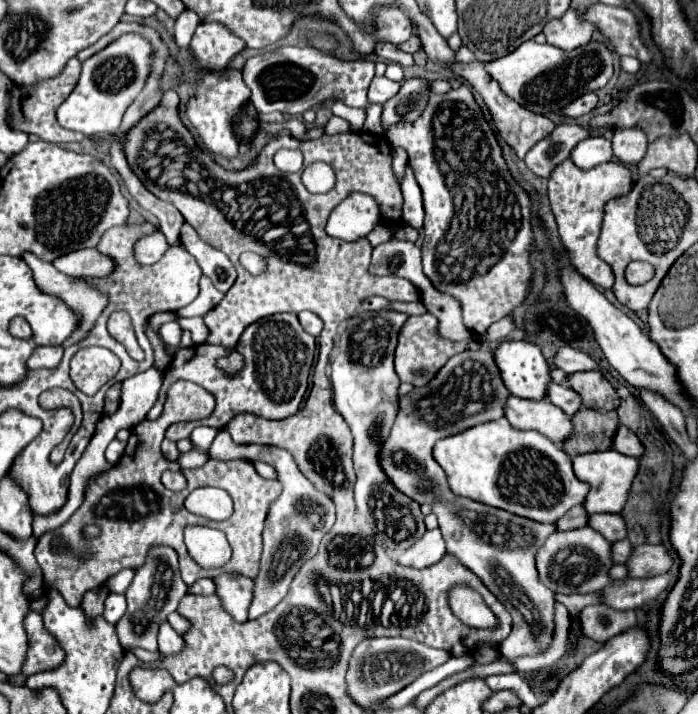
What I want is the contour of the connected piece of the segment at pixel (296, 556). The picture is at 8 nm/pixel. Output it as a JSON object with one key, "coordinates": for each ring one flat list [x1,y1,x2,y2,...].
{"coordinates":[[226,429,219,430,217,438,209,448,209,456,215,460,247,460,251,462,267,462,277,468,279,482,283,482,283,494,271,506,265,532,263,532,263,558,261,572,255,578,255,600,248,610,248,619,255,620,265,612,273,610,287,594,289,584,301,566,317,554,321,538,333,526,333,502,323,498,323,492,315,492,315,486,301,474,297,462,287,450,279,450,273,446,236,444]]}

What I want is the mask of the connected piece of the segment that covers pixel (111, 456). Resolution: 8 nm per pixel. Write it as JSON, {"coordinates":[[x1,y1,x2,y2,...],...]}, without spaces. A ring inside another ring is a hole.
{"coordinates":[[113,438,111,440,111,444,107,446,107,450,105,450,105,458,107,458,107,462,117,462,117,458,123,454,123,448,125,448,125,442,121,442,121,440,117,440,117,438]]}

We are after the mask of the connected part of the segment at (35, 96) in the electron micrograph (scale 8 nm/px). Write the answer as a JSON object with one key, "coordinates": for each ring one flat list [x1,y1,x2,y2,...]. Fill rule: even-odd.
{"coordinates":[[69,60,67,66,63,68,63,72,59,76,55,76,55,78,39,80,32,86,13,84,13,88,11,88,11,104,9,104,9,112,7,112,9,128,21,130,25,134,35,134,41,140,83,140,85,138,83,134,65,130,63,126,59,126,59,122,55,118,57,108,67,100,67,96,77,86,79,74,81,74,81,62,79,60],[19,104,21,104,21,112,19,112]]}

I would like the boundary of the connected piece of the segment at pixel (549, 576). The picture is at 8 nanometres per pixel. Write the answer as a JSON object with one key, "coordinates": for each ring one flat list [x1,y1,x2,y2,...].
{"coordinates":[[589,526,551,534,547,538,547,544,543,544,543,548,537,552,539,578,555,594,589,594,603,590,607,584,611,584,609,568,613,564,611,542,607,542,597,530]]}

